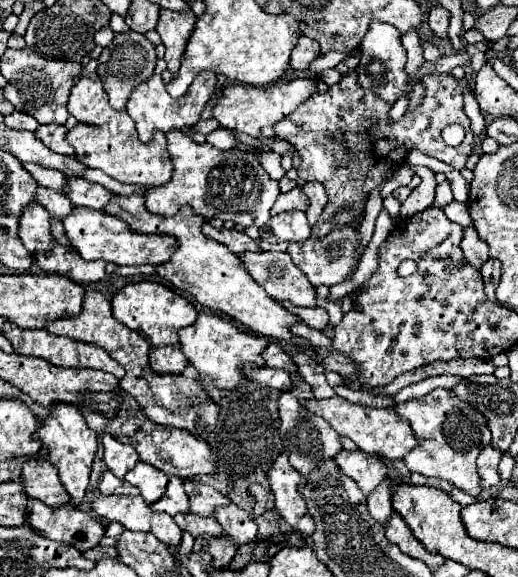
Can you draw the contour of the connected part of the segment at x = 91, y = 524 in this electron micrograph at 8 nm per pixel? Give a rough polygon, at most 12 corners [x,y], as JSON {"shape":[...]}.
{"shape":[[28,503],[28,525],[78,551],[100,545],[102,521],[70,503]]}

